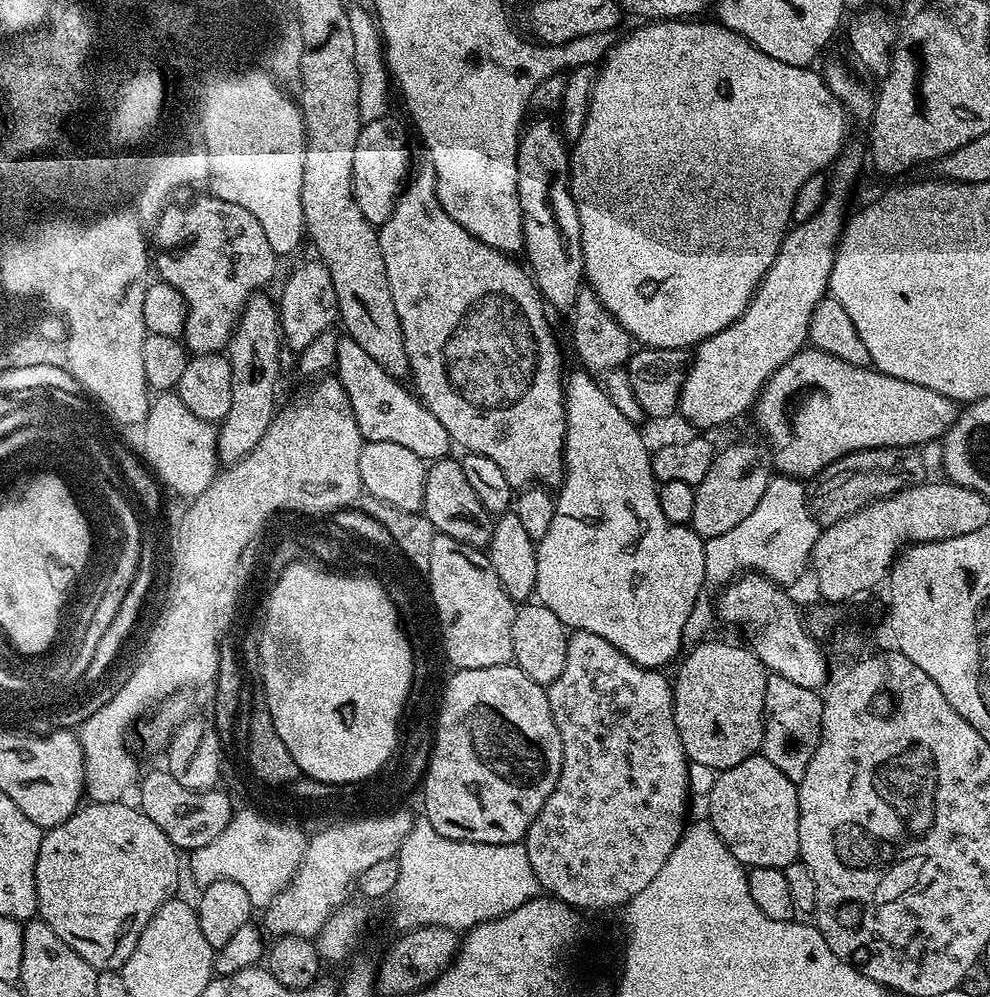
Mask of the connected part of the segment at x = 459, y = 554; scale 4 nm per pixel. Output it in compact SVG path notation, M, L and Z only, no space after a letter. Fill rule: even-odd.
M438 534L430 546L430 566L426 575L432 580L436 603L444 619L444 631L447 632L445 643L448 646L447 652L451 653L449 662L454 662L460 668L485 668L513 663L512 619L517 605L498 582L498 574L494 574L494 566L490 566L487 555L479 548Z

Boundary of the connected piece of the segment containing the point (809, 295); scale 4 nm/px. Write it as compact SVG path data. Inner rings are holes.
M849 147L834 165L830 191L822 210L804 224L789 227L782 246L762 282L756 287L748 309L726 330L697 344L684 373L678 412L696 430L716 428L736 420L755 405L767 380L794 354L809 343L808 327L814 306L829 295L828 279L834 266L836 247L844 234L848 191L860 172L860 152Z

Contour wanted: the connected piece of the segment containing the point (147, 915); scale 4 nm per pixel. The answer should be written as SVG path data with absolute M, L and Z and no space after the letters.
M128 802L85 803L77 808L73 816L66 818L66 822L44 832L36 863L36 910L39 919L45 920L50 926L50 930L54 930L54 934L58 934L58 938L62 938L62 942L66 942L66 946L70 946L70 950L74 950L74 954L86 958L86 962L90 962L92 968L101 972L120 970L126 960L130 958L135 946L138 945L139 935L142 934L142 930L145 930L146 924L154 918L155 912L168 899L177 895L176 887L180 884L180 868L182 872L182 856L181 860L180 856L181 853L170 842L170 838L166 838L166 834L162 834L162 830L158 830L158 826L154 826L154 822L150 822L150 818L146 818L146 814L140 811L139 807L132 805L131 808Z

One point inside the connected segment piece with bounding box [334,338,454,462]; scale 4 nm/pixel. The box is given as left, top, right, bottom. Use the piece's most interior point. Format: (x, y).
(385, 411)

